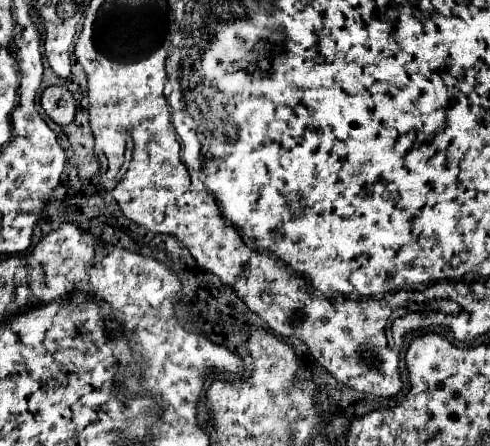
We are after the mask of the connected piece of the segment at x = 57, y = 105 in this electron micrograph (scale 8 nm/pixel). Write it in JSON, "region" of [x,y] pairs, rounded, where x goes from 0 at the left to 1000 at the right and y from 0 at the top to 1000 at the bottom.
{"region":[[[98,195],[86,209],[82,235],[90,253],[118,280],[139,280],[151,271],[155,226],[135,195]]]}

